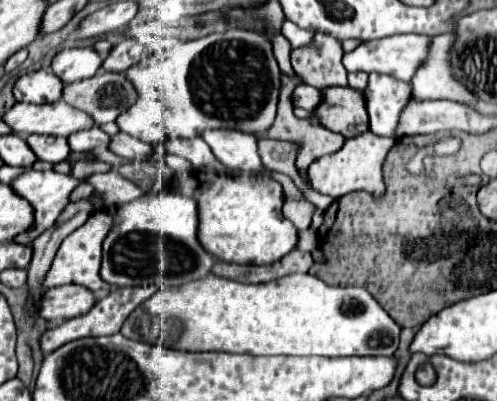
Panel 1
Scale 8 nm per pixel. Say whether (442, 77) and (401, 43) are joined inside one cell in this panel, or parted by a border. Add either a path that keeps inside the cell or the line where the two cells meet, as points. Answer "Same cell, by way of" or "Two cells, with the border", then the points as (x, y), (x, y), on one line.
Two cells, with the border (411, 83), (418, 68), (423, 66), (428, 59), (431, 37)

